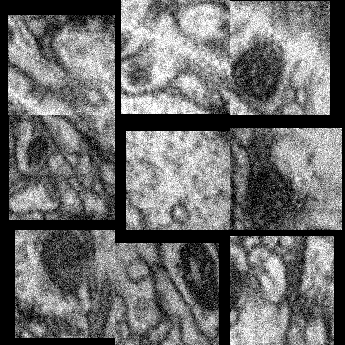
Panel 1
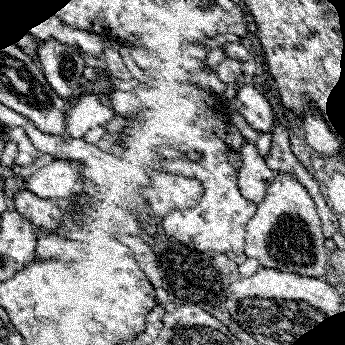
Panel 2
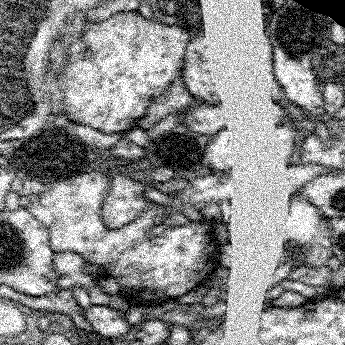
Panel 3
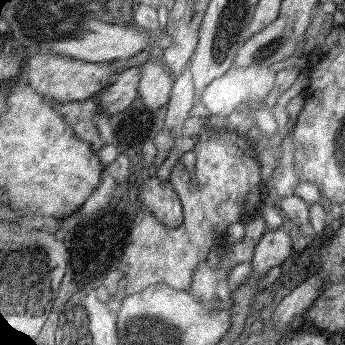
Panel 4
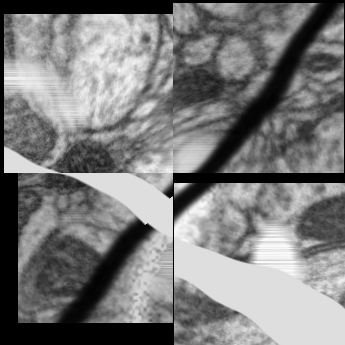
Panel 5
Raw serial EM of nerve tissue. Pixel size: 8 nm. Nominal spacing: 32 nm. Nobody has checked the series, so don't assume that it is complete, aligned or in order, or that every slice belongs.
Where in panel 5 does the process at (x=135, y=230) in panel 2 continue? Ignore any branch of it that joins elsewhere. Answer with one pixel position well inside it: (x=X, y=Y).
(x=131, y=131)

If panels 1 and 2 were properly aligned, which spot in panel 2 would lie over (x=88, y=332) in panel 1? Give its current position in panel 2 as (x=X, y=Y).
(x=248, y=56)

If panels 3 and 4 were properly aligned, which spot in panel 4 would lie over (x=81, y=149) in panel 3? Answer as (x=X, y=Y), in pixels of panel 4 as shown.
(x=110, y=215)

